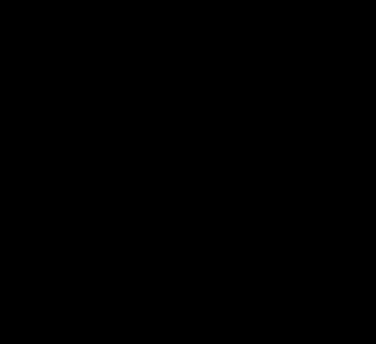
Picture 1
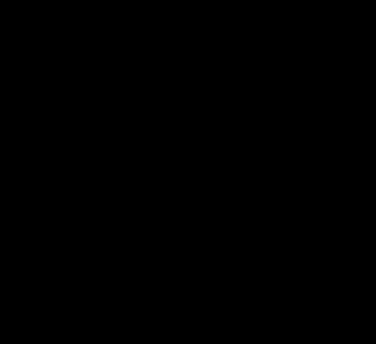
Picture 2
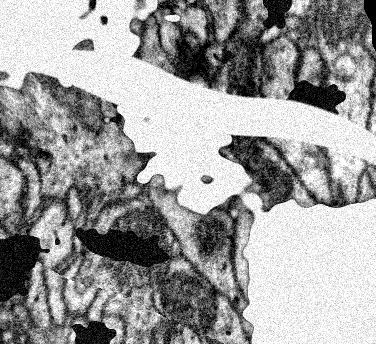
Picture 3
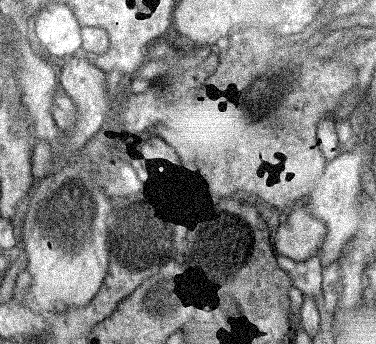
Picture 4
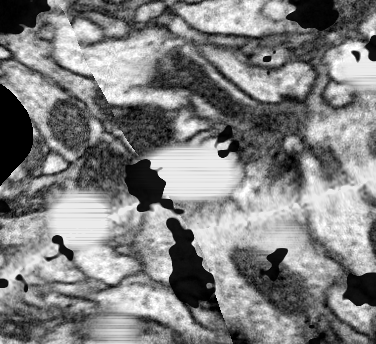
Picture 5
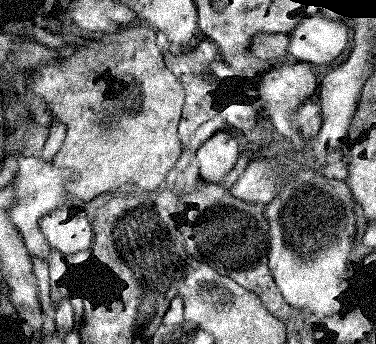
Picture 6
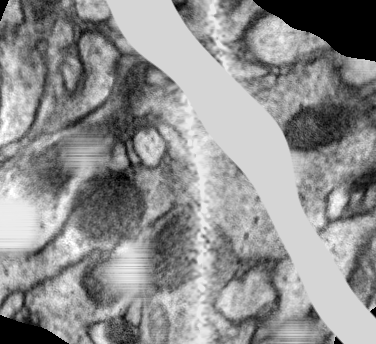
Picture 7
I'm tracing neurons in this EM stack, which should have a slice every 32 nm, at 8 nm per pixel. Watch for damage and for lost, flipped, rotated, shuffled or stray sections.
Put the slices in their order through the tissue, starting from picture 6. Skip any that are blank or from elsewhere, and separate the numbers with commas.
6, 4, 7, 5, 3

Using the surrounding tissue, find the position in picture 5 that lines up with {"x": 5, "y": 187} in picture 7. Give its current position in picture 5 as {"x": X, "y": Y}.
{"x": 135, "y": 43}

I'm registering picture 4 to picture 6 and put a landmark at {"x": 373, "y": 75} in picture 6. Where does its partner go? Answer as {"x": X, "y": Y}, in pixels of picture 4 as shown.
{"x": 5, "y": 65}

